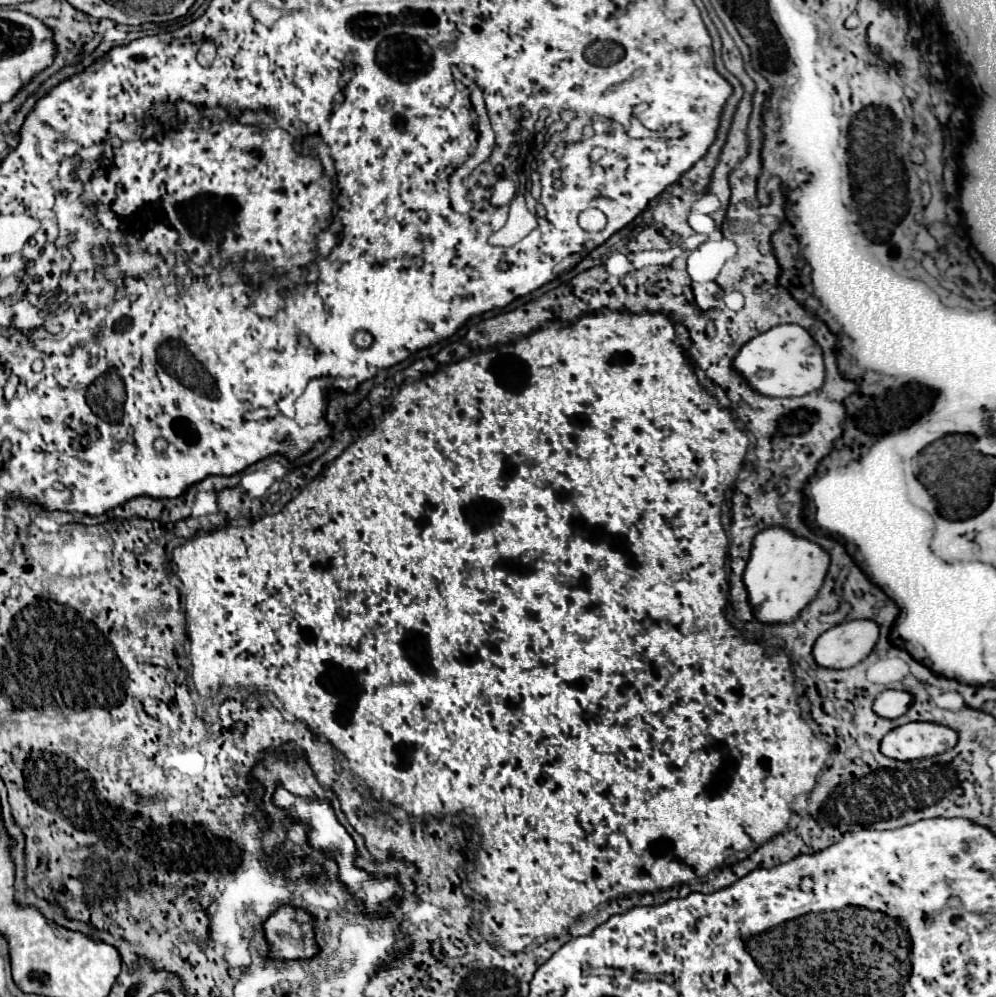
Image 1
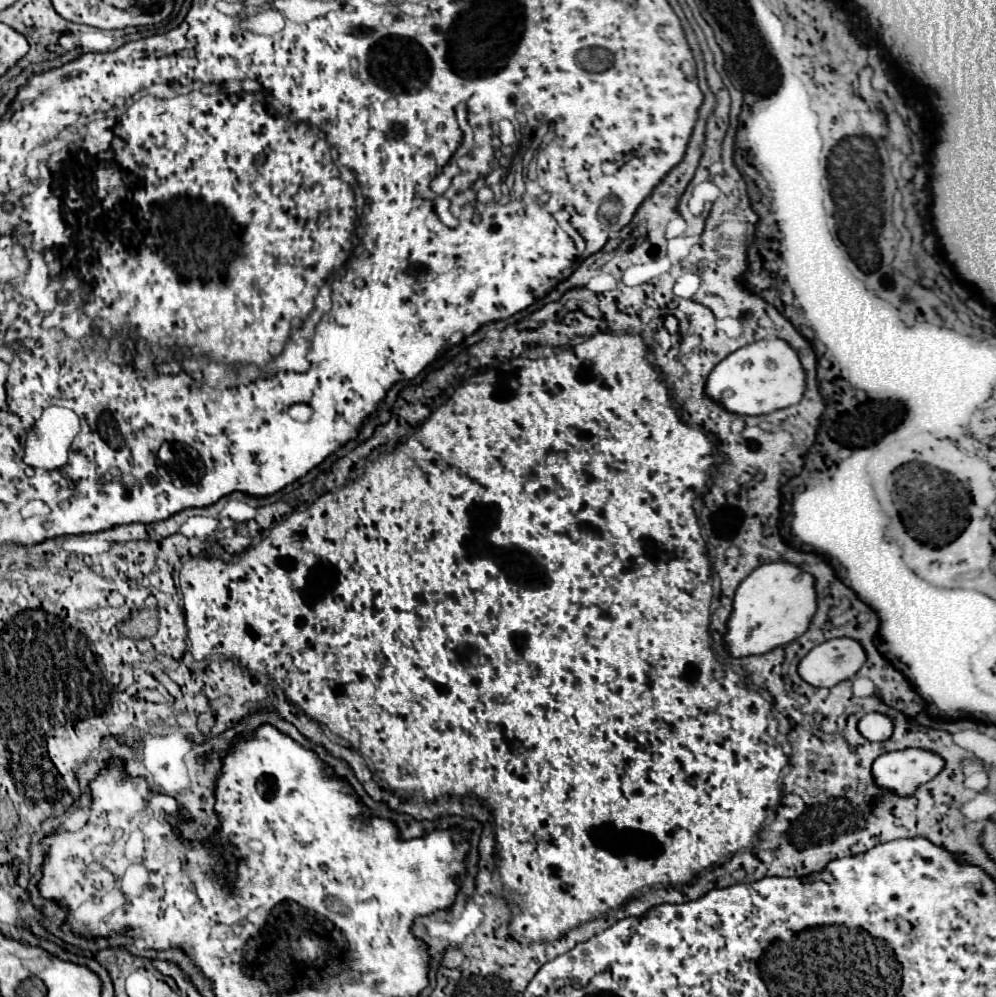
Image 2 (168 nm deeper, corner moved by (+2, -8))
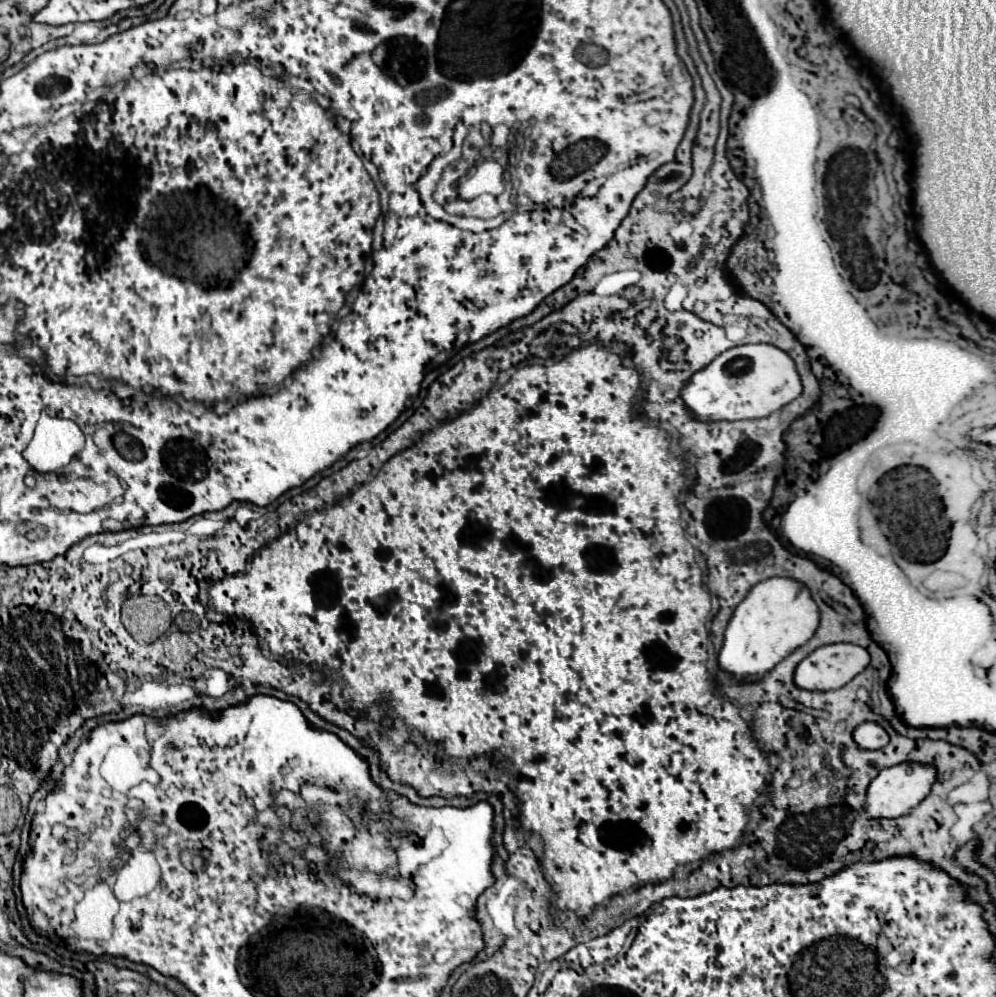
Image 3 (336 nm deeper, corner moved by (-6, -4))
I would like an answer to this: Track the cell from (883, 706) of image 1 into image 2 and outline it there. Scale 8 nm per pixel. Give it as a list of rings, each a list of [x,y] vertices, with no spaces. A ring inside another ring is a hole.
[[[869,712],[859,720],[859,732],[873,742],[883,742],[893,734],[893,720],[881,712]]]

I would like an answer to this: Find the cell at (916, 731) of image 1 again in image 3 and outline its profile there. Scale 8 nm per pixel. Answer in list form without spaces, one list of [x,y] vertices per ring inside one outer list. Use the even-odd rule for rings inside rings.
[[[897,764],[891,768],[883,768],[879,776],[869,784],[865,798],[865,816],[869,818],[901,818],[929,794],[935,782],[935,768],[921,764]]]

